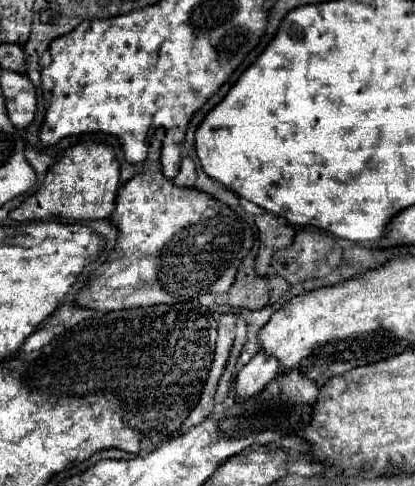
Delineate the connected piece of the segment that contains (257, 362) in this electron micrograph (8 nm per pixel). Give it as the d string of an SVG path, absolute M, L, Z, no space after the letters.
M259 351L239 373L235 379L237 401L245 401L247 397L259 393L273 377L279 373L279 363L275 357L269 357L265 351Z

